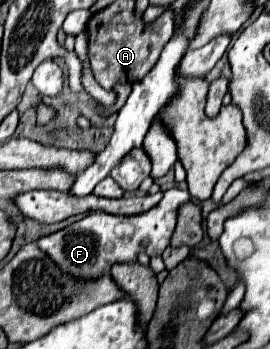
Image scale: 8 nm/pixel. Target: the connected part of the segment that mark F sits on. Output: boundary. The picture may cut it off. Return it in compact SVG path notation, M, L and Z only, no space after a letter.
M171 186L163 192L163 198L149 212L133 214L133 216L115 216L107 212L91 212L71 226L53 232L49 236L41 236L37 246L55 262L55 266L71 278L79 280L97 280L103 274L111 272L111 266L117 262L135 264L139 254L161 256L163 250L171 244L171 236L177 222L177 212L181 204L191 200L189 190L181 190Z

